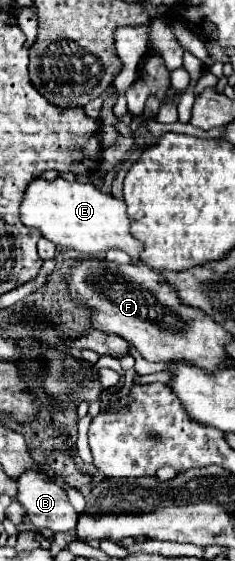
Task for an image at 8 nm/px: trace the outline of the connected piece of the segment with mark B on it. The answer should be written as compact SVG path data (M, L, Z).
M27 469L25 473L21 473L17 477L17 501L23 505L25 515L31 519L31 523L37 529L51 529L51 531L69 531L75 529L77 525L77 511L73 509L73 505L67 499L67 493L61 489L59 483L55 483L45 471L41 469Z

